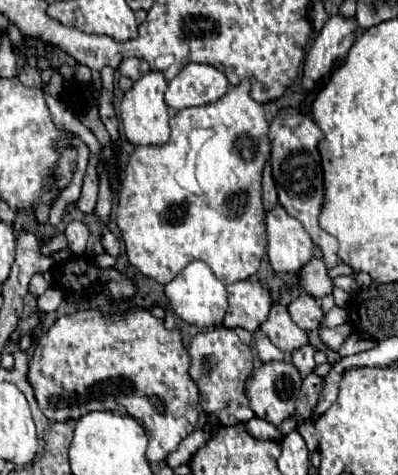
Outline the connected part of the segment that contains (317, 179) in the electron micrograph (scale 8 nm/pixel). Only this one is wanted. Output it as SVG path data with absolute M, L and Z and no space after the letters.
M287 107L287 109L281 109L277 119L271 123L269 139L271 139L271 167L273 167L275 187L279 193L279 203L285 207L285 211L291 217L295 217L303 223L305 231L311 235L313 243L323 249L325 265L327 267L337 265L339 243L333 235L321 231L321 227L317 223L319 213L321 213L321 205L323 205L323 195L325 195L321 157L317 151L317 145L323 139L323 131L315 125L311 116L305 115L303 117L299 111Z

